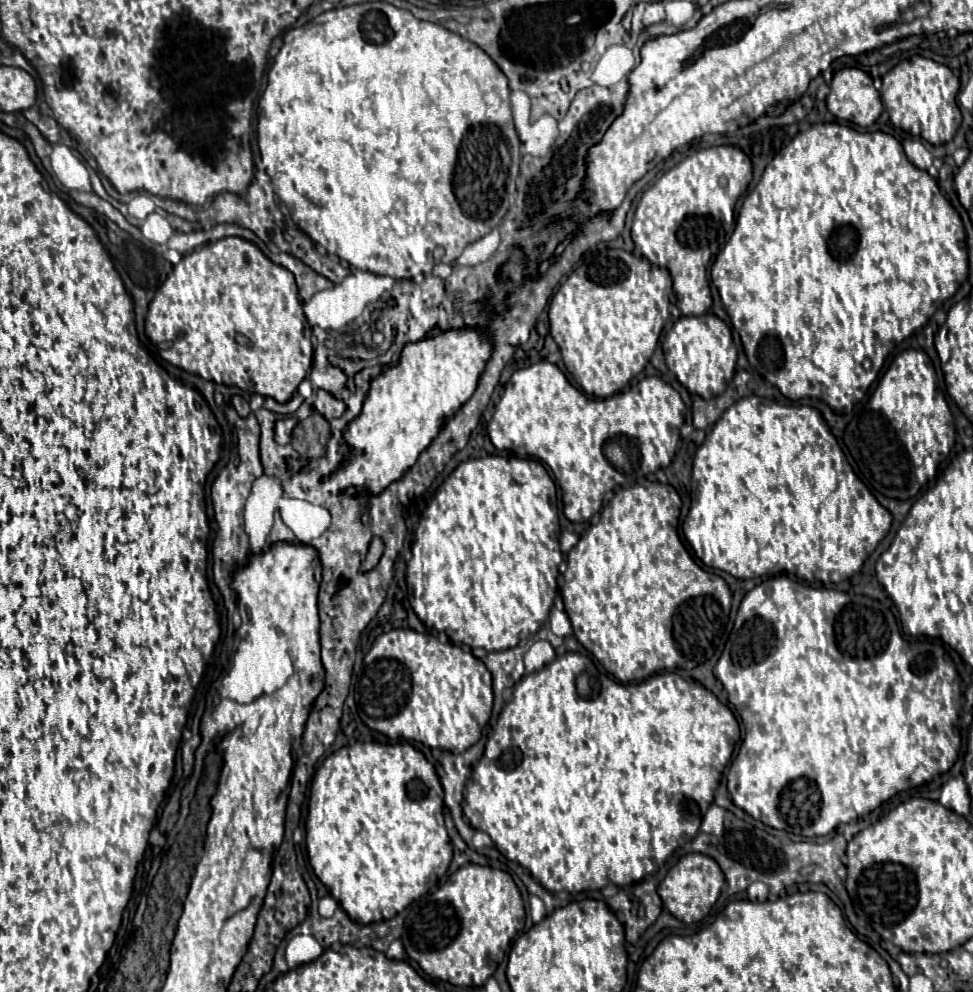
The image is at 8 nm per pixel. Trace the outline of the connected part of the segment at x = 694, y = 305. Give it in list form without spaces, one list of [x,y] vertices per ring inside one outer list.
[[[732,145],[708,147],[688,155],[664,173],[642,195],[636,207],[632,241],[652,265],[670,271],[678,297],[676,305],[684,315],[704,315],[712,307],[706,277],[708,263],[731,237],[735,226],[735,205],[750,181],[752,163],[746,153]]]

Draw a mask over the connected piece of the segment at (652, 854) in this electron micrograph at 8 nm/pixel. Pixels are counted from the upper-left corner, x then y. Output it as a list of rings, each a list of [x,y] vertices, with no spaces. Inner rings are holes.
[[[566,653],[566,655],[558,657],[556,661],[552,661],[552,665],[546,665],[544,669],[540,669],[540,673],[524,675],[524,677],[522,677],[522,683],[518,683],[518,687],[514,687],[514,697],[512,697],[512,701],[506,703],[506,707],[504,707],[502,713],[500,713],[494,731],[492,731],[492,735],[490,735],[490,739],[487,740],[485,745],[484,755],[482,755],[482,759],[476,763],[476,767],[472,769],[470,781],[468,781],[465,788],[463,813],[465,817],[468,817],[468,821],[474,829],[480,829],[480,831],[484,831],[484,833],[488,833],[488,835],[492,837],[496,849],[498,849],[504,857],[508,857],[510,861],[516,859],[522,867],[530,869],[532,877],[534,877],[544,889],[548,889],[550,893],[560,893],[560,891],[566,891],[566,893],[580,893],[580,891],[588,891],[588,889],[602,889],[602,887],[606,887],[608,883],[612,883],[612,885],[616,885],[616,887],[626,887],[626,885],[630,885],[630,883],[638,883],[646,873],[654,873],[656,869],[660,869],[660,867],[664,865],[664,861],[672,855],[674,849],[678,849],[680,845],[684,845],[684,841],[690,841],[690,839],[696,837],[696,833],[698,833],[698,829],[700,829],[700,823],[702,823],[702,817],[704,817],[706,809],[708,809],[708,807],[712,805],[712,801],[714,801],[714,791],[716,791],[716,787],[718,787],[718,781],[720,781],[720,775],[723,774],[726,763],[728,763],[730,757],[732,757],[732,749],[734,749],[738,737],[740,737],[740,729],[738,729],[738,721],[734,719],[732,711],[730,711],[726,705],[722,705],[706,687],[702,687],[702,685],[696,683],[696,681],[686,681],[686,679],[682,679],[682,677],[676,675],[676,673],[662,671],[640,683],[630,683],[630,685],[626,685],[626,683],[618,682],[610,677],[606,677],[604,673],[600,673],[600,671],[596,669],[596,665],[594,665],[588,657],[584,657],[584,655],[580,655],[580,653]]]

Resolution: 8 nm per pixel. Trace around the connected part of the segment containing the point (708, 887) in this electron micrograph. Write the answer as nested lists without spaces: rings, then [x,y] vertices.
[[[688,853],[684,855],[664,877],[664,881],[658,887],[658,895],[664,903],[664,907],[682,923],[696,923],[702,921],[708,911],[712,909],[712,905],[716,903],[720,891],[724,885],[724,875],[718,867],[718,863],[714,863],[714,859],[702,855],[702,853]]]

